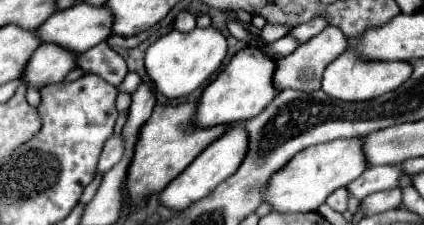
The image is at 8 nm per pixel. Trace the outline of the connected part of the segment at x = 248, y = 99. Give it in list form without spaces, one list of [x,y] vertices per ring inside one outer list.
[[[245,47],[237,51],[217,79],[205,87],[197,107],[199,113],[195,113],[195,125],[215,127],[219,123],[237,123],[257,117],[277,95],[275,85],[271,85],[271,73],[275,73],[275,61],[259,47]]]

